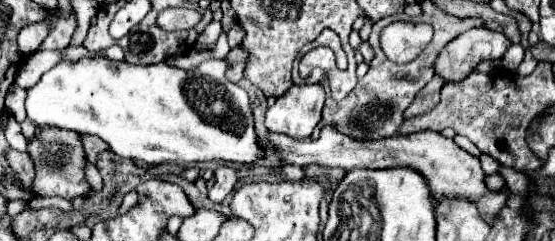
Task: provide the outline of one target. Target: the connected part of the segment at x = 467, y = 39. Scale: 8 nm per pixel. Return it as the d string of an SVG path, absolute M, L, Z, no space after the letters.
M475 27L453 39L437 59L437 75L445 81L465 79L473 67L485 59L501 59L511 41L501 31Z

